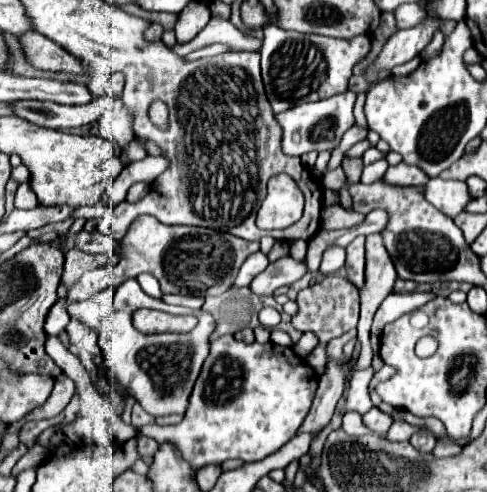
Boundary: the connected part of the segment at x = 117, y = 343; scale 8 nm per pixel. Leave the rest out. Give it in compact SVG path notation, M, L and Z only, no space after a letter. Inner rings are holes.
M135 278L125 280L115 292L113 316L109 316L97 328L99 348L103 352L103 364L109 370L109 376L119 380L131 396L143 406L151 416L167 416L167 414L185 414L187 400L191 388L199 376L199 370L209 356L209 334L215 328L215 320L211 314L203 310L189 310L183 306L169 306L163 300L155 300L147 296ZM139 308L155 308L167 314L193 314L197 316L197 326L185 334L141 334L133 328L131 316Z

